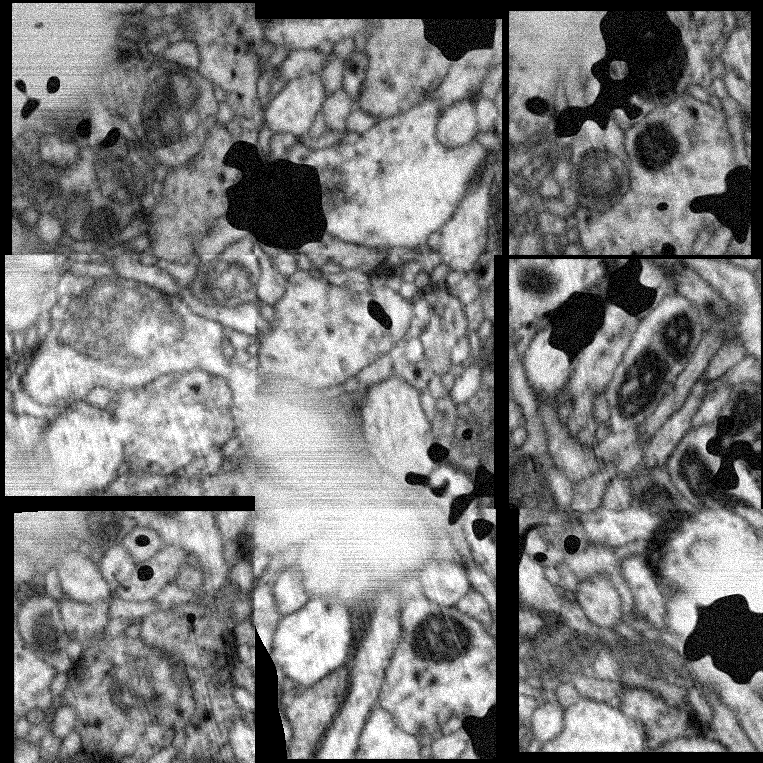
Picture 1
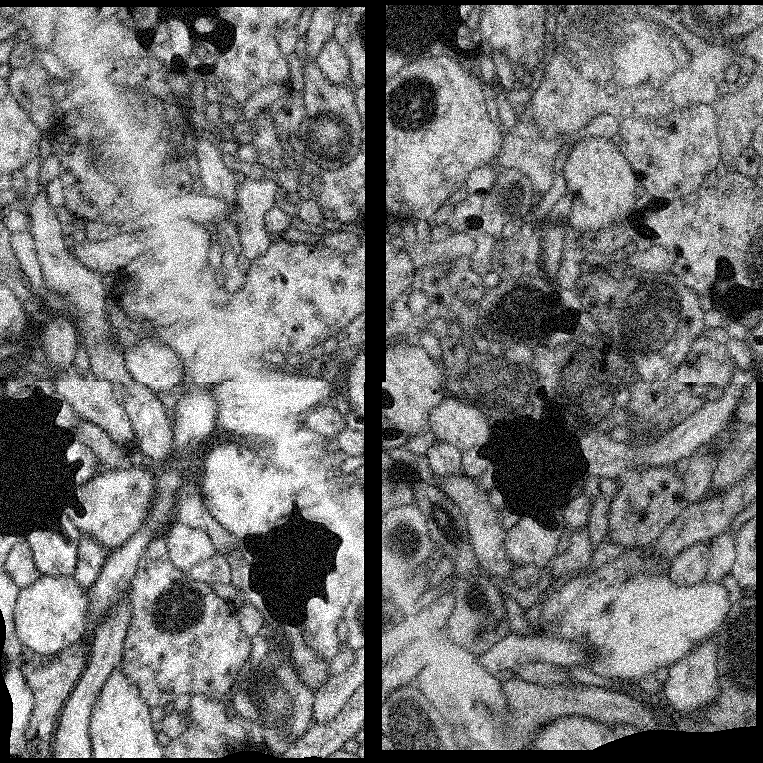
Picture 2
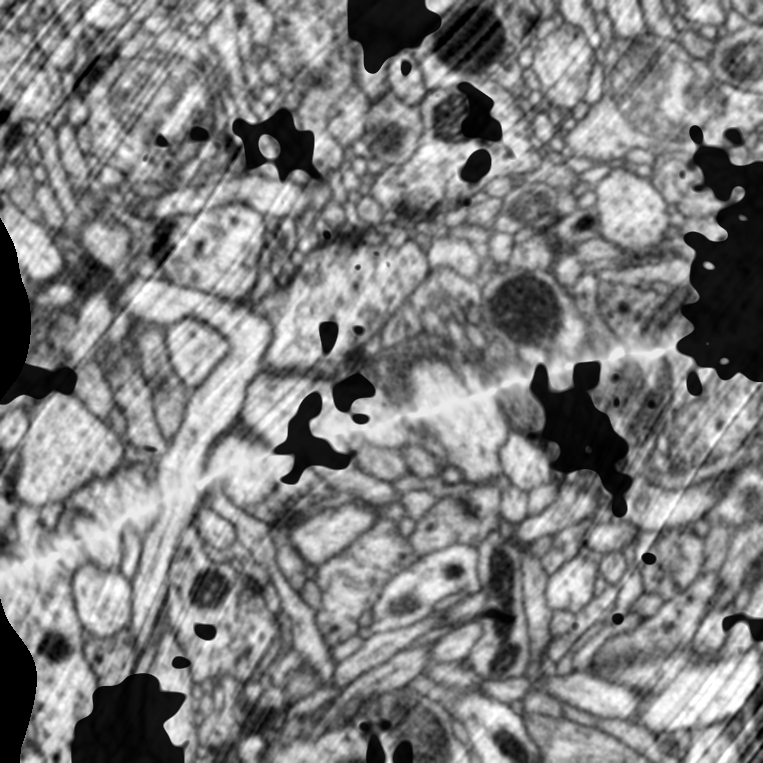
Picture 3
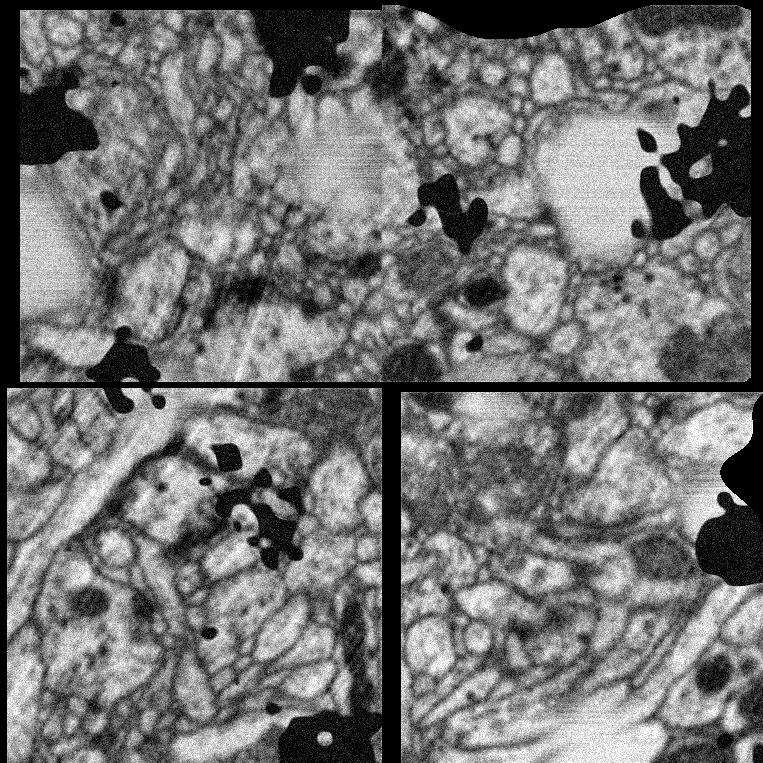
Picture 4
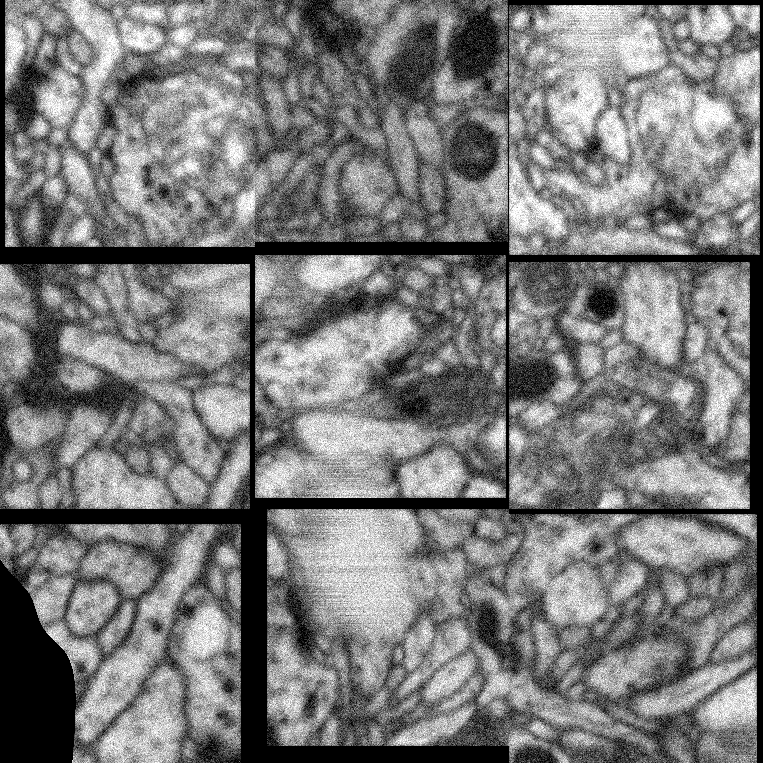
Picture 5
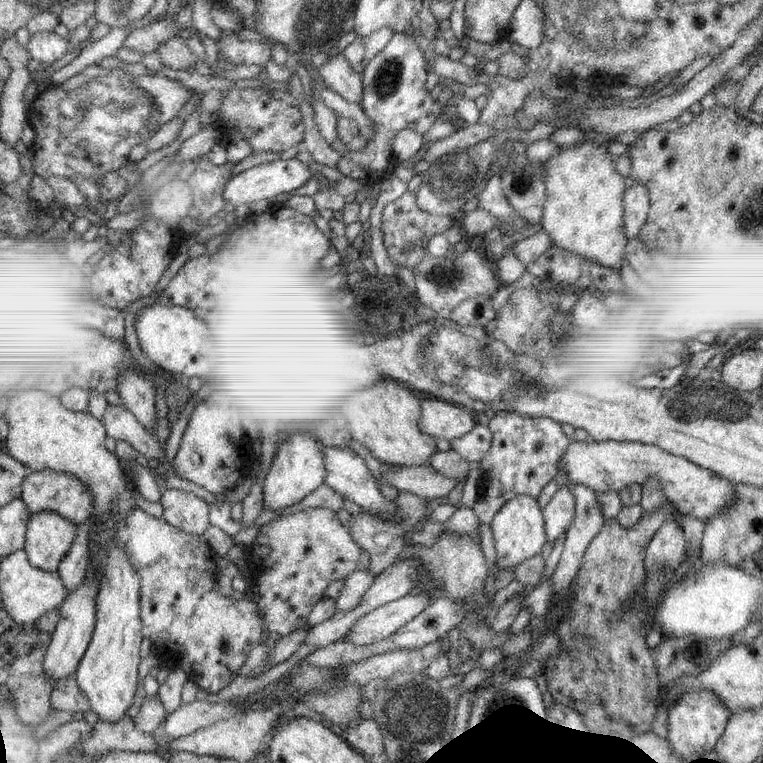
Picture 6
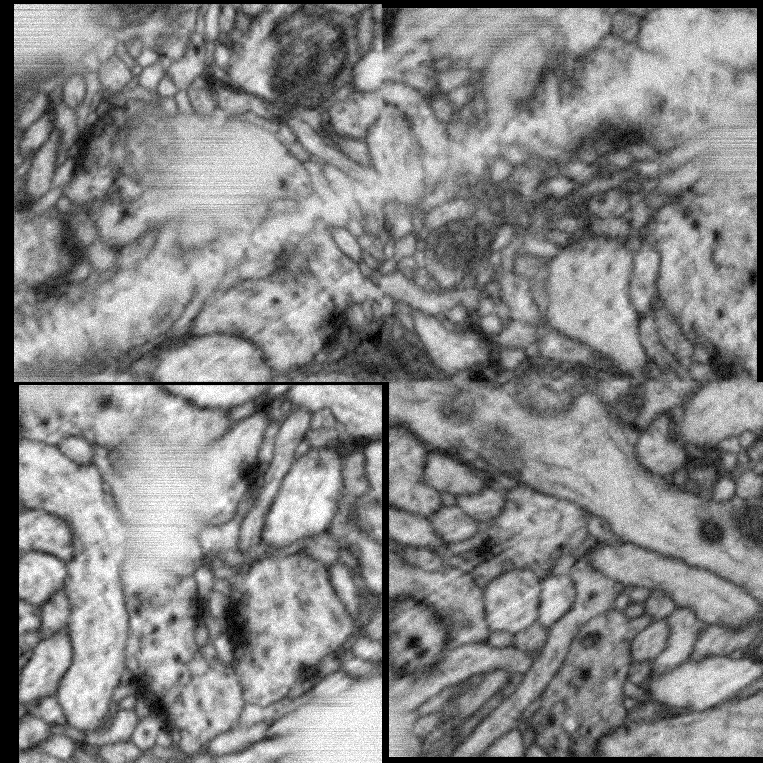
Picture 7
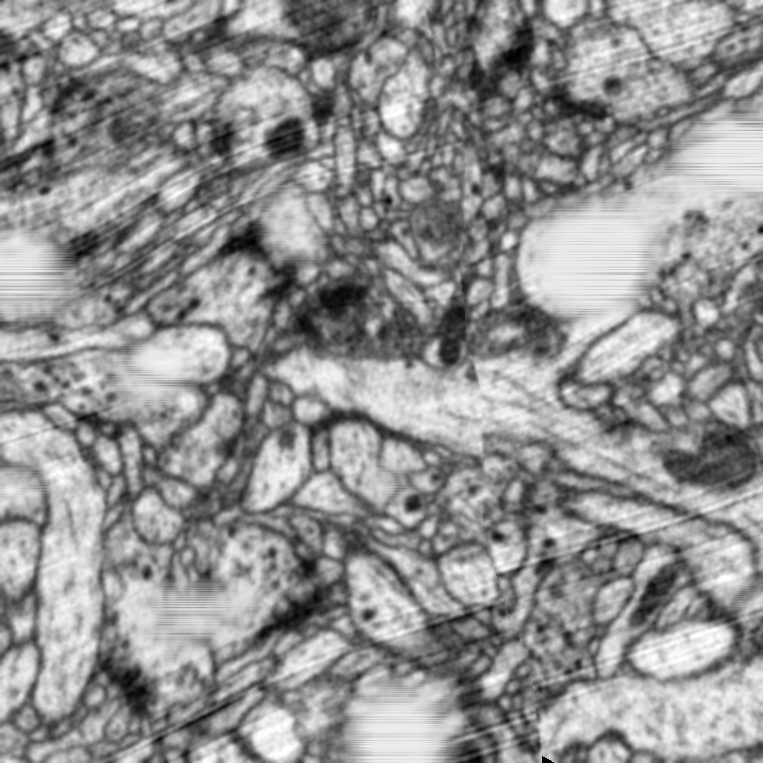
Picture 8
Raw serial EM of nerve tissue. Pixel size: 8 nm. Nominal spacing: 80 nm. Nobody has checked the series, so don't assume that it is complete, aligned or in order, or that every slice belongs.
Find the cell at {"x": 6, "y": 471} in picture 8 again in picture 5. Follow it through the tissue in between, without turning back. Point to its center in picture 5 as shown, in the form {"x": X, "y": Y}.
{"x": 135, "y": 570}

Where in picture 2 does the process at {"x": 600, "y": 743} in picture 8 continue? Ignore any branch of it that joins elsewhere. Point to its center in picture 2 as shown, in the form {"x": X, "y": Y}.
{"x": 692, "y": 683}

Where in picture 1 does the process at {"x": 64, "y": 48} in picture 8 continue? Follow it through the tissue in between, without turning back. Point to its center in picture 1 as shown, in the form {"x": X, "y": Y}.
{"x": 80, "y": 578}

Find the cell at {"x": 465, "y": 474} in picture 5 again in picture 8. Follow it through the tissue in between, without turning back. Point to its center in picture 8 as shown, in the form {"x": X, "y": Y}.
{"x": 353, "y": 447}

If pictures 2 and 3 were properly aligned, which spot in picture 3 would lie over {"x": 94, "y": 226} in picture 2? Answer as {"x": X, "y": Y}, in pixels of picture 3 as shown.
{"x": 128, "y": 179}

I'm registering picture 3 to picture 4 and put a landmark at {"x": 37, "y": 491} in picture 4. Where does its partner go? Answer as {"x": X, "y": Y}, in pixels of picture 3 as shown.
{"x": 125, "y": 490}

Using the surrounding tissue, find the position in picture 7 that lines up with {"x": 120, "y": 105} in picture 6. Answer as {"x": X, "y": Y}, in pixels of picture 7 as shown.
{"x": 156, "y": 136}

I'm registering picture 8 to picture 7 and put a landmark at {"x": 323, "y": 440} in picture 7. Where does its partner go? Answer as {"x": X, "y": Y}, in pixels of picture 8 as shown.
{"x": 286, "y": 418}

